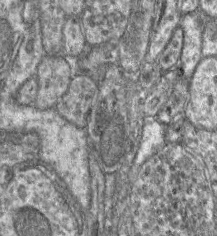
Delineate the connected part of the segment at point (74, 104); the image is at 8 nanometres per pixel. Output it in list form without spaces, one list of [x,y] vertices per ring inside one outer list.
[[[77,73],[54,108],[65,120],[80,129],[85,129],[97,92],[97,82],[84,73]]]

